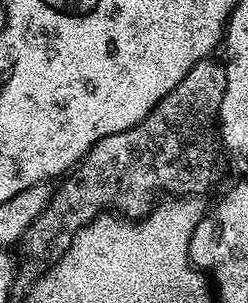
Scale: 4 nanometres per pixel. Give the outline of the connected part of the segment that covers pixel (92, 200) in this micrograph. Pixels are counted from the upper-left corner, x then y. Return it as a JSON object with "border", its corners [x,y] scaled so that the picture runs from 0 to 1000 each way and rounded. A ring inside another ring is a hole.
{"border":[[[875,191],[819,195],[770,218],[754,244],[738,244],[738,271],[722,271],[722,284],[706,284],[706,297],[690,297],[673,323],[637,337],[625,363],[593,376],[577,403],[480,442],[431,442],[431,455],[399,455],[399,469],[367,482],[367,495],[319,531],[306,554],[218,617],[206,667],[190,667],[190,693],[173,693],[173,706],[157,706],[157,719],[141,719],[125,746],[109,746],[101,782],[81,802],[81,815],[101,818],[105,858],[81,861],[65,934],[89,944],[129,937],[173,878],[218,871],[278,822],[323,752],[411,706],[444,700],[504,719],[565,719],[617,690],[657,640],[726,640],[746,653],[810,640],[855,594],[859,551],[875,541],[883,475],[867,452],[883,436],[883,386],[911,297],[915,244],[903,208],[887,195],[875,201]]]}

